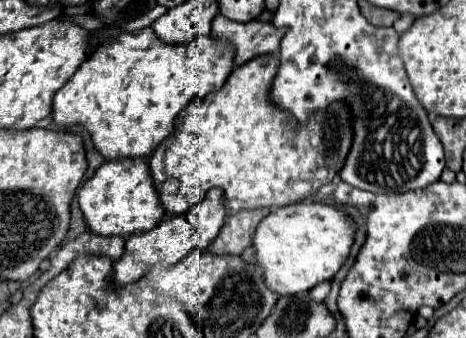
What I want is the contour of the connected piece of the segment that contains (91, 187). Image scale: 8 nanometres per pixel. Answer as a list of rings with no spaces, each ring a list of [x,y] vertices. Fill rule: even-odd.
[[[123,160],[123,162],[103,162],[99,170],[81,186],[79,208],[83,212],[87,230],[97,236],[121,236],[153,230],[165,216],[159,194],[153,188],[149,166],[145,160]]]

